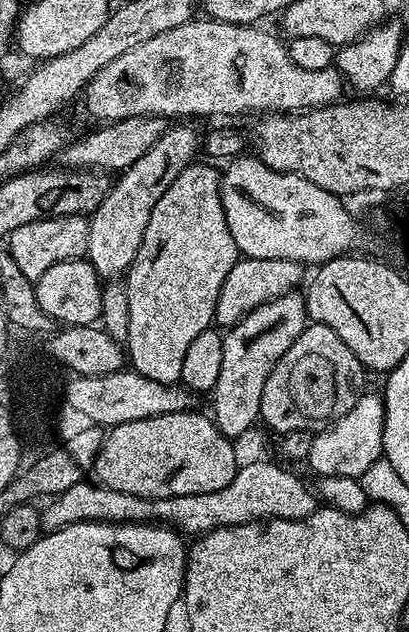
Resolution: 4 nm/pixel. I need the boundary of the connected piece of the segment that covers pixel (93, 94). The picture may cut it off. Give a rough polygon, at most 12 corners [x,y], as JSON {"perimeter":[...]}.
{"perimeter":[[193,19],[92,77],[97,122],[334,105],[256,25]]}

